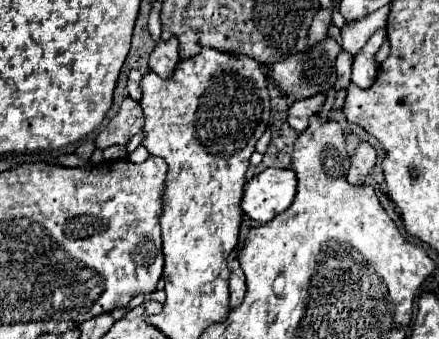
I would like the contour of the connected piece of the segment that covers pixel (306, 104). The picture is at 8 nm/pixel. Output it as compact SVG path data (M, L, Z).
M313 95L313 97L307 97L307 99L301 99L301 101L295 101L291 107L289 107L289 125L303 133L309 125L309 119L317 113L321 113L321 107L325 103L325 95Z

